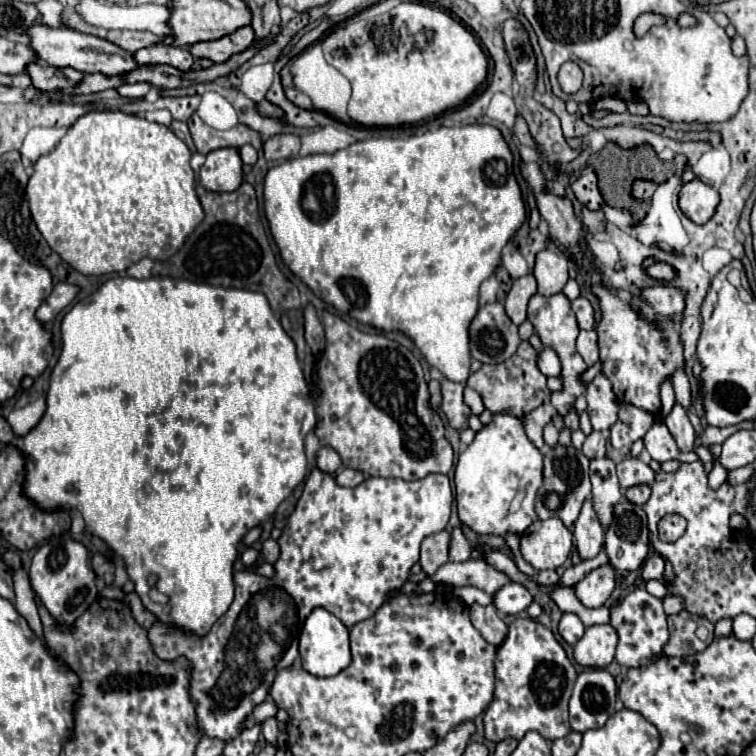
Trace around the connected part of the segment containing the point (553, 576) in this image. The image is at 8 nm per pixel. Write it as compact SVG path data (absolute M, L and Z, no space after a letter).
M544 569L544 571L538 571L538 575L536 575L536 581L540 583L540 585L556 585L558 583L558 573L556 571L552 571L552 569Z

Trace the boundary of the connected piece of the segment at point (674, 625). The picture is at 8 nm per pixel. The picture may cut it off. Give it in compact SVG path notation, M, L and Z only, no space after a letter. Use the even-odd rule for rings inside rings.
M678 613L668 617L668 631L670 641L664 647L664 653L670 657L682 657L688 653L698 653L706 647L706 643L700 643L696 637L698 625L704 625L704 617L696 617L690 613Z

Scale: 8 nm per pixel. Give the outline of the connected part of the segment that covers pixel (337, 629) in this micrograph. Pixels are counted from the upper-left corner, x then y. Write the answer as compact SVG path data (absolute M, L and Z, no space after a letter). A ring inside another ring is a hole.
M314 609L302 627L300 657L302 657L304 669L316 677L332 677L340 673L350 665L350 659L352 659L348 629L342 625L340 619L336 619L326 609Z

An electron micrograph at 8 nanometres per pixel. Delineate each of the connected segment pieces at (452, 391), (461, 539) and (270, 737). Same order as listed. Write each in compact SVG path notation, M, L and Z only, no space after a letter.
M444 379L442 381L442 411L456 431L462 431L468 427L468 417L472 415L470 407L464 403L464 385Z
M454 527L450 531L450 535L452 535L452 541L450 541L450 561L466 561L466 559L470 559L472 543L462 533L462 529Z
M270 717L270 719L264 721L262 733L264 733L268 743L276 743L276 737L278 737L278 721L276 721L276 717Z

